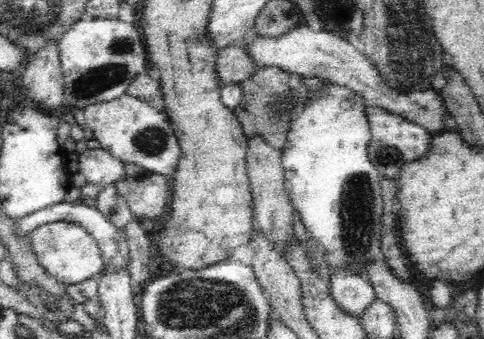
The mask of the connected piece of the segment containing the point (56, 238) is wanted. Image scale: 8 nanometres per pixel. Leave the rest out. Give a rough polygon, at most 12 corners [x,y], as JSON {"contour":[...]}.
{"contour":[[75,222],[29,236],[37,263],[66,285],[105,266],[98,242]]}

